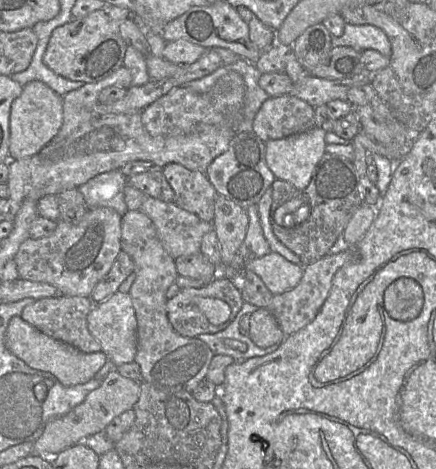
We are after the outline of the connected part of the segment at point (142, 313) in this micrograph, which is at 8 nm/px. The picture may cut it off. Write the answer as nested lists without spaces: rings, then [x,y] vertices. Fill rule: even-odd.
[[[129,210],[122,216],[121,250],[134,262],[136,278],[129,291],[137,321],[137,353],[134,361],[140,366],[143,380],[161,390],[192,392],[206,378],[214,354],[206,343],[197,337],[181,336],[171,325],[167,315],[167,292],[178,276],[175,261],[164,249],[152,220],[139,210]]]

